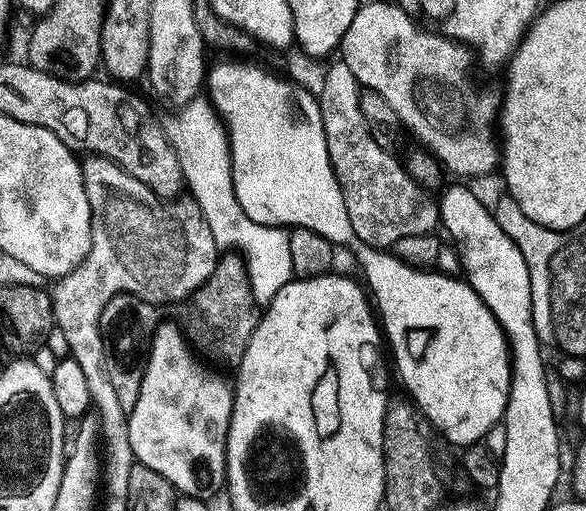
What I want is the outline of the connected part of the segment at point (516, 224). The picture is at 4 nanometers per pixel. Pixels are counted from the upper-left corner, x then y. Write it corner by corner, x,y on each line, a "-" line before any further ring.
510,196
503,198
493,215
501,228
503,228
503,231
517,244
523,254
523,258
525,258
525,262
527,262
527,266
529,266
535,332
537,332
538,340
541,342
542,347
547,350
552,349
556,345
556,336
553,326
553,310
551,310
551,266
557,252
561,251
567,245
566,235
547,229
537,224
537,222
530,220
525,215
521,206

